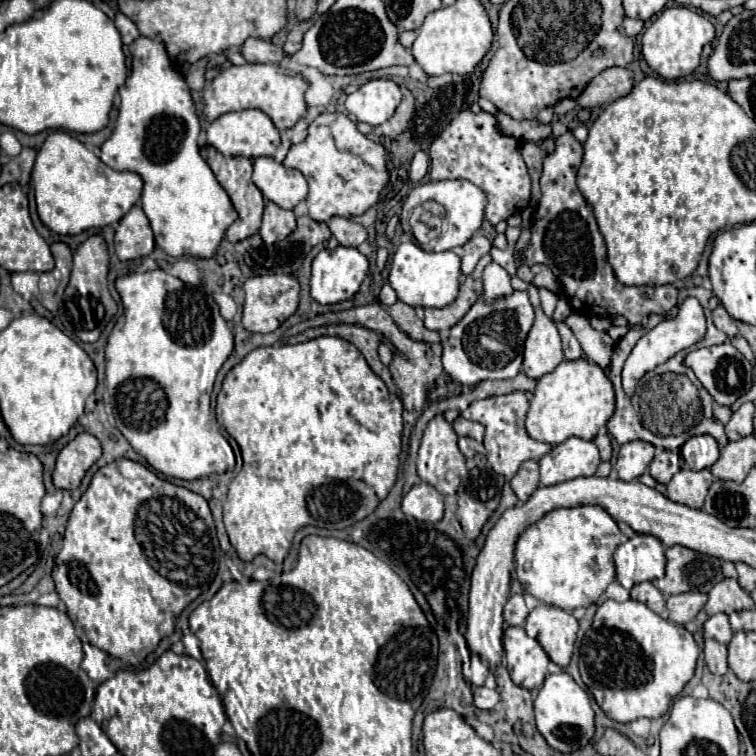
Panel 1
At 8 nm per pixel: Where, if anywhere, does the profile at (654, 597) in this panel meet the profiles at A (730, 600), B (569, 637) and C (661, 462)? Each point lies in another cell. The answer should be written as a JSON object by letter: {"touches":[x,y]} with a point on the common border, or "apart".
{"A":"apart","B":"apart","C":"apart"}

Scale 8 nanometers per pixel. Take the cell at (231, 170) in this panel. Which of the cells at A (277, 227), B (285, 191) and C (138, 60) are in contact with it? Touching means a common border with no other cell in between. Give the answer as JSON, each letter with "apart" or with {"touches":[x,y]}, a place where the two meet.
{"A":{"touches":[261,217]},"B":{"touches":[254,182]},"C":{"touches":[220,186]}}

